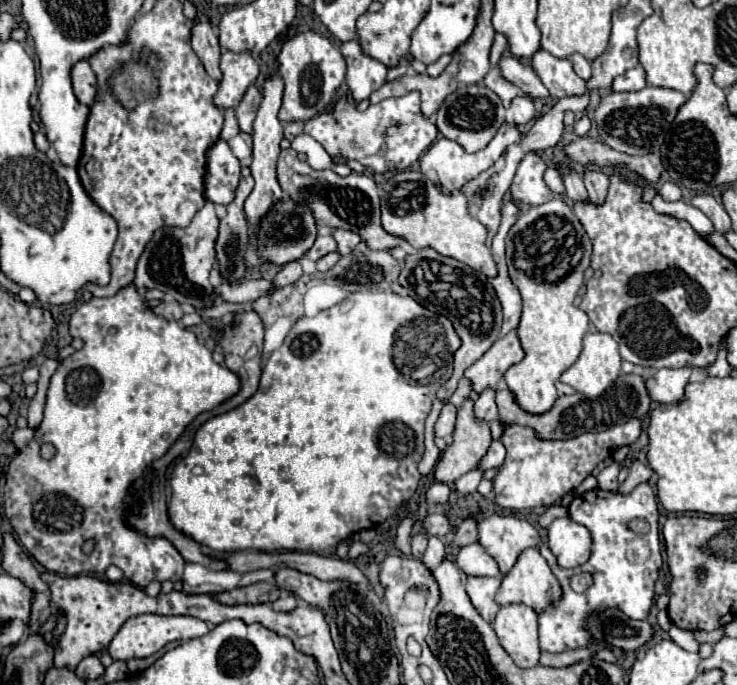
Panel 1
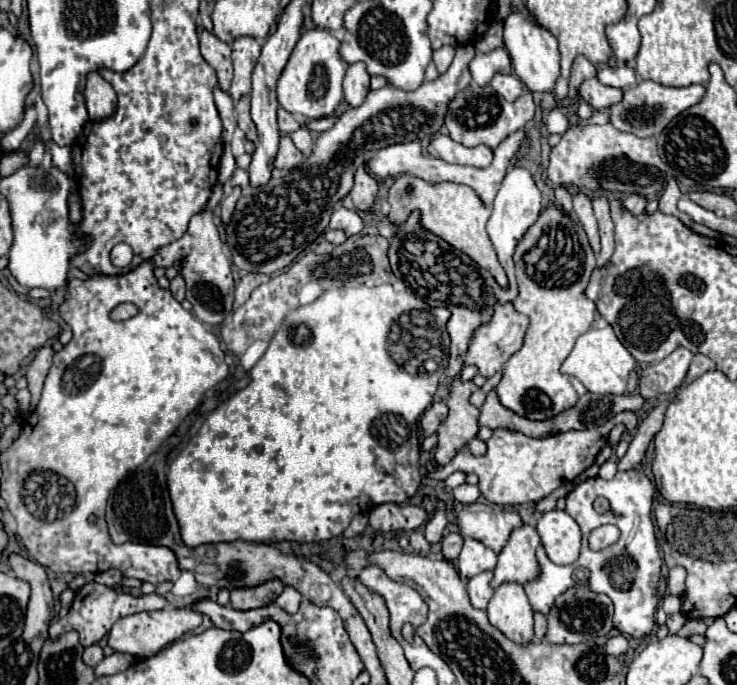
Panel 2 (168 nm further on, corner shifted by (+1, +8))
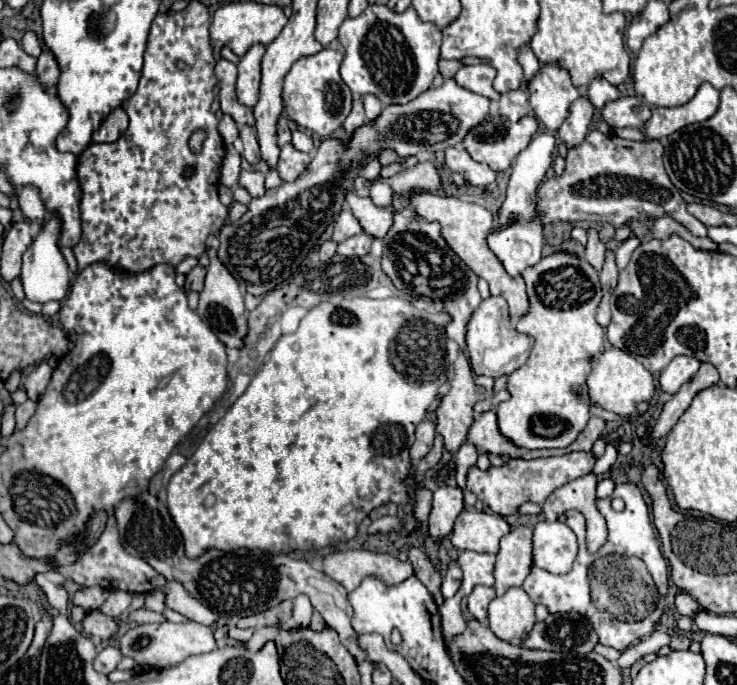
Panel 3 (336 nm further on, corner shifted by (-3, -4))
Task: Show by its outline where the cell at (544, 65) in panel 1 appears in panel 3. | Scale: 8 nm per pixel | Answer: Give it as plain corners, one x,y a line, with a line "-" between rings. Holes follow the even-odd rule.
624,96
614,102
606,102
604,108
600,108
600,116
608,126
642,128
650,118
650,108
644,106
636,96

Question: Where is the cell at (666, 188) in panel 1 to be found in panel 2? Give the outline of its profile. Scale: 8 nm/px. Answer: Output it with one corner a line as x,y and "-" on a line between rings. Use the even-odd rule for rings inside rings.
670,180
670,182
666,184
666,188
664,188
664,194
660,196
660,212
662,212
662,214
676,216
682,224
692,226
690,216
688,216
688,214
682,214
682,212
678,210
678,206
676,206
676,202
678,202
678,198
680,198
680,196
682,196
682,194
680,194
680,190
678,190
676,182
674,182
674,180

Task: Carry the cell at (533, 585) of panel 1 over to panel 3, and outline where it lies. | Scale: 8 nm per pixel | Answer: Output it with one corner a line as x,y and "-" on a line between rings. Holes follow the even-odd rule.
514,526
510,534
500,540
500,552
494,570
494,590
502,596
512,586
522,586
532,568
532,530

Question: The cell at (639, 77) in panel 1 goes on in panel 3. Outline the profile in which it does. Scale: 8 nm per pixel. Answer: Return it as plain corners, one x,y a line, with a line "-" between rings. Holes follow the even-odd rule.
602,78
594,80
588,88
590,88
590,90
586,90
584,94
590,98
590,102
594,104
594,108
602,108
604,102
618,100
618,98
622,96
622,92
620,92
614,84
610,84
610,82
602,80

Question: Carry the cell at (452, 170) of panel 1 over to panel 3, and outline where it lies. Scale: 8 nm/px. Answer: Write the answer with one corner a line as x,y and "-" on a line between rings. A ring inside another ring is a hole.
462,146
446,148
446,166
450,168
450,172
466,180
470,186
484,188
494,182
494,170
488,164
480,164
472,160

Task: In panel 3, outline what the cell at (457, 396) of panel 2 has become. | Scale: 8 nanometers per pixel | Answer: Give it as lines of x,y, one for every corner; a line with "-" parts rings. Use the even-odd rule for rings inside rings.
462,352
458,354
454,366
456,366
456,378
436,410
438,416
436,432
444,438
444,448
450,454
456,454
460,446
466,442
468,428
474,422
472,406
478,400
486,398
486,390
474,384
470,362

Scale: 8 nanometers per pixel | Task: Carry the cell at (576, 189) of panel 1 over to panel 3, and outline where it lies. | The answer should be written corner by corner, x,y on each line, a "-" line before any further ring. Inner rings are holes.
588,228
588,244
586,244
586,260
596,268
600,270
602,268
602,262
604,262
604,252
606,252
606,246
600,242
598,238
598,232
594,228

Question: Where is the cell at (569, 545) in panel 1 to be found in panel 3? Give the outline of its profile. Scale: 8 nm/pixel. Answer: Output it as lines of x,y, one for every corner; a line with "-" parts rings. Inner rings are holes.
538,522
534,528
534,566
544,568
552,574
570,572
576,554
578,542
568,524
562,522

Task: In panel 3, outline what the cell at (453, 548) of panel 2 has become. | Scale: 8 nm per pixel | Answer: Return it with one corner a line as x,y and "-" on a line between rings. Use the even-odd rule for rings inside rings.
450,562
448,570
444,574
444,580
442,580
444,598
452,598
456,594
456,590
460,588
460,584
462,584
462,570
460,570
458,562

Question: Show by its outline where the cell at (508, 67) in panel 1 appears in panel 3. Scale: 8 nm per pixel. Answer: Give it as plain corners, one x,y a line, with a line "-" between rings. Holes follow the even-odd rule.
478,64
478,66
462,66
456,72
454,80
460,86
464,86
464,88
476,92
476,94
482,94
482,96
486,96
490,100
498,100
500,94
494,92
494,86
492,86
494,76
496,76
494,68
490,68
488,64

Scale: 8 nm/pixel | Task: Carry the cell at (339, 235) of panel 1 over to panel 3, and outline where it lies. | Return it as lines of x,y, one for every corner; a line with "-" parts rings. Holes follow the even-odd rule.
342,210
336,224
334,224
334,234
332,234
332,240
334,242
342,242
350,236
356,236
358,232
362,232
362,226
360,222
356,220
356,216
350,212
350,210

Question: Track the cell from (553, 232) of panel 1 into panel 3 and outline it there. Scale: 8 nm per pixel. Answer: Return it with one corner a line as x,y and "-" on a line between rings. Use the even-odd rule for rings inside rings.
554,252
550,256
544,256
538,264
526,268
522,272
522,278
528,288
530,308
526,316
518,318
516,330
532,336
534,348
526,364
508,376
508,392
512,394
512,398
498,406
498,426
508,440
522,448
566,448
576,440
590,418
590,398
584,384
590,372
588,358
598,354
604,344
604,328
596,322
596,308
602,298
598,272
576,254

